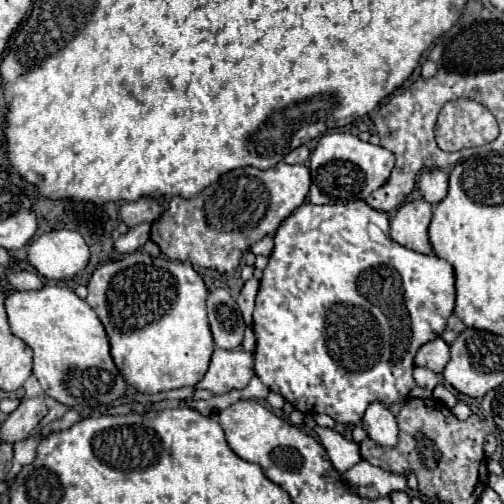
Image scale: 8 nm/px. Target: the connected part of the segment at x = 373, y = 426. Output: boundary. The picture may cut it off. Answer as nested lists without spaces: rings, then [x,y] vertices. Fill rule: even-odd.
[[[373,401],[363,419],[361,419],[361,427],[367,431],[367,435],[379,443],[379,445],[395,445],[397,443],[397,421],[393,417],[393,413],[389,411],[387,405],[383,405],[381,401]]]

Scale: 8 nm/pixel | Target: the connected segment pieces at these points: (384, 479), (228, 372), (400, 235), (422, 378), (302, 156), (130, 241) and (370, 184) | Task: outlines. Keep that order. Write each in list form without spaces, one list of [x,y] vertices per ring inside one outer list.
[[[359,461],[355,467],[343,473],[343,481],[367,499],[387,497],[391,491],[405,491],[407,481],[399,473],[391,473],[383,467],[375,467],[369,461]]]
[[[215,349],[209,371],[197,383],[197,389],[207,389],[213,395],[223,395],[233,389],[245,389],[255,375],[253,367],[253,355],[247,351]]]
[[[423,199],[403,203],[397,215],[391,219],[389,237],[411,251],[431,255],[433,249],[427,235],[431,213],[433,213],[433,205]]]
[[[415,367],[413,377],[415,377],[415,383],[417,383],[419,387],[429,389],[429,391],[431,391],[431,389],[433,389],[433,387],[439,383],[437,375],[435,375],[431,369],[425,369],[425,367]]]
[[[301,145],[301,147],[297,147],[297,149],[293,149],[287,157],[285,157],[285,163],[307,163],[307,159],[309,159],[309,149],[305,147],[305,145]]]
[[[139,223],[131,227],[125,235],[121,235],[115,241],[115,249],[121,253],[133,253],[141,249],[149,241],[149,231],[151,231],[151,223]]]
[[[325,133],[315,153],[311,153],[309,169],[311,169],[311,191],[309,191],[309,203],[315,205],[343,205],[355,199],[367,199],[373,191],[383,187],[395,167],[395,157],[391,151],[383,149],[381,145],[371,145],[361,141],[355,135],[349,133]]]

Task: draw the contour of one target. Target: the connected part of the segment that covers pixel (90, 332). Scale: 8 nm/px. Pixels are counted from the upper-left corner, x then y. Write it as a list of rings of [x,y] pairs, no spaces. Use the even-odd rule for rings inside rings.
[[[45,285],[39,291],[11,293],[5,301],[5,307],[7,307],[11,331],[19,339],[23,339],[33,351],[33,375],[39,379],[41,389],[47,397],[53,397],[59,403],[73,407],[73,409],[113,405],[125,397],[127,381],[123,373],[117,369],[117,365],[113,363],[111,345],[103,329],[103,323],[99,321],[97,313],[83,299],[79,299],[71,289],[57,287],[57,285]]]

